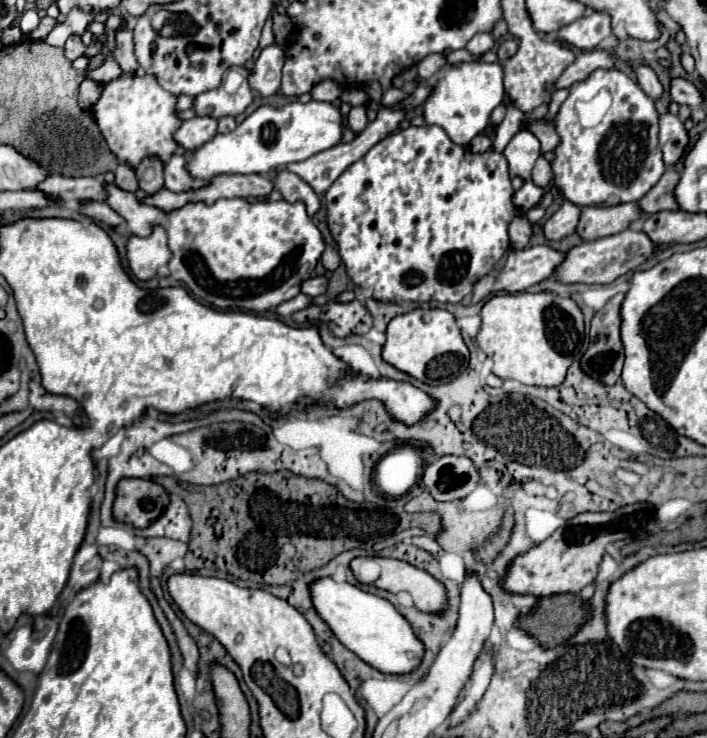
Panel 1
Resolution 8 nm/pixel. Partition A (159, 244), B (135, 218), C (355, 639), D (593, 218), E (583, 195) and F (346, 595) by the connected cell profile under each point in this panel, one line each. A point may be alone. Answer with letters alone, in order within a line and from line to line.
A
B
C F
D
E

